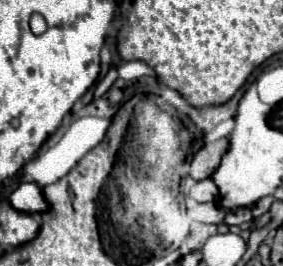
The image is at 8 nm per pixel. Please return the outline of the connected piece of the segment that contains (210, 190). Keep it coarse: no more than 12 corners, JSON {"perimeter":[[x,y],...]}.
{"perimeter":[[211,180],[197,182],[199,202],[217,198],[217,188]]}

